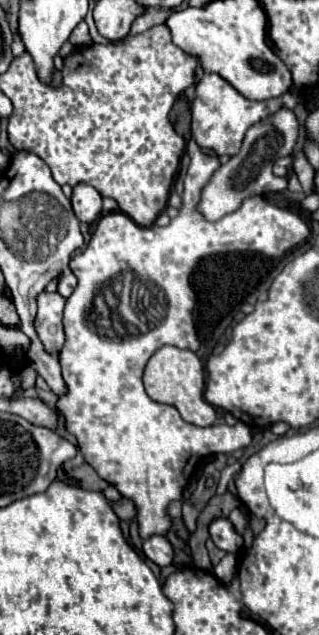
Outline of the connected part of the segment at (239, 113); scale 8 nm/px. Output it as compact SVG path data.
M204 73L202 79L196 83L196 97L192 101L192 135L202 149L212 149L218 155L232 157L240 151L240 143L250 125L258 123L260 119L268 117L270 113L276 113L282 107L294 109L298 103L300 103L300 95L296 95L296 93L294 95L284 93L276 99L266 99L266 101L250 101L244 95L240 95L220 75Z

